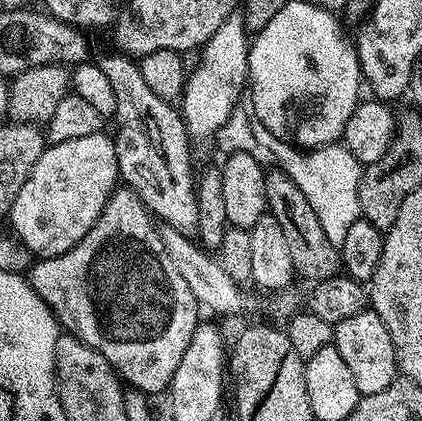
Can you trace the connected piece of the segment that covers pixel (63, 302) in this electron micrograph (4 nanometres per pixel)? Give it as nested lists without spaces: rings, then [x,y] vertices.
[[[127,187],[113,189],[112,194],[108,196],[106,207],[102,207],[102,215],[98,215],[94,227],[90,227],[90,231],[86,231],[86,235],[82,235],[82,239],[78,239],[78,243],[74,247],[70,247],[70,251],[66,251],[62,256],[37,260],[31,266],[30,280],[32,290],[44,300],[46,307],[50,307],[50,311],[57,317],[61,326],[82,343],[94,347],[94,351],[102,354],[125,386],[145,395],[163,394],[167,390],[168,384],[174,379],[174,371],[178,371],[178,363],[182,363],[182,355],[186,355],[186,347],[190,347],[190,339],[198,324],[198,318],[196,318],[198,306],[190,287],[186,287],[186,279],[182,275],[178,275],[178,267],[174,267],[174,259],[170,259],[170,255],[162,243],[157,222],[133,189]]]

